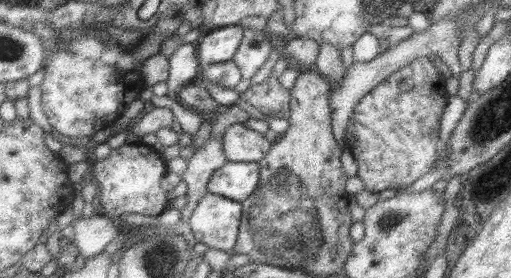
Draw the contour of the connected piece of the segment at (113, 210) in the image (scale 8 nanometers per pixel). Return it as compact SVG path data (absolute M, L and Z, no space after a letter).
M143 141L128 142L113 149L109 157L92 162L93 179L100 185L96 200L98 210L112 218L128 213L146 216L164 214L172 201L169 192L162 186L162 180L168 176L168 172L169 161L163 157L162 151Z

